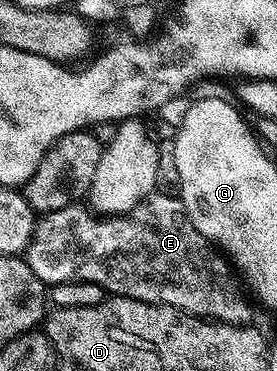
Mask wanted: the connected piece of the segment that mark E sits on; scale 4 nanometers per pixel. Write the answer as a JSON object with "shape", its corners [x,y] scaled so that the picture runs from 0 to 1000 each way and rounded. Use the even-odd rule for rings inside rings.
{"shape":[[[556,520],[542,534],[523,536],[495,563],[440,582],[347,582],[300,550],[238,555],[206,571],[177,571],[137,590],[126,639],[116,642],[112,660],[90,677],[90,701],[105,712],[105,722],[119,722],[126,741],[173,774],[220,765],[224,760],[332,760],[343,768],[357,768],[390,795],[477,803],[513,814],[549,814],[585,825],[621,825],[661,838],[668,846],[697,846],[711,857],[744,857],[751,868],[809,868],[830,879],[884,879],[910,865],[906,814],[877,795],[877,787],[884,790],[884,771],[870,757],[866,741],[841,725],[838,709],[697,609],[682,571],[671,569],[668,550],[646,528]]]}

